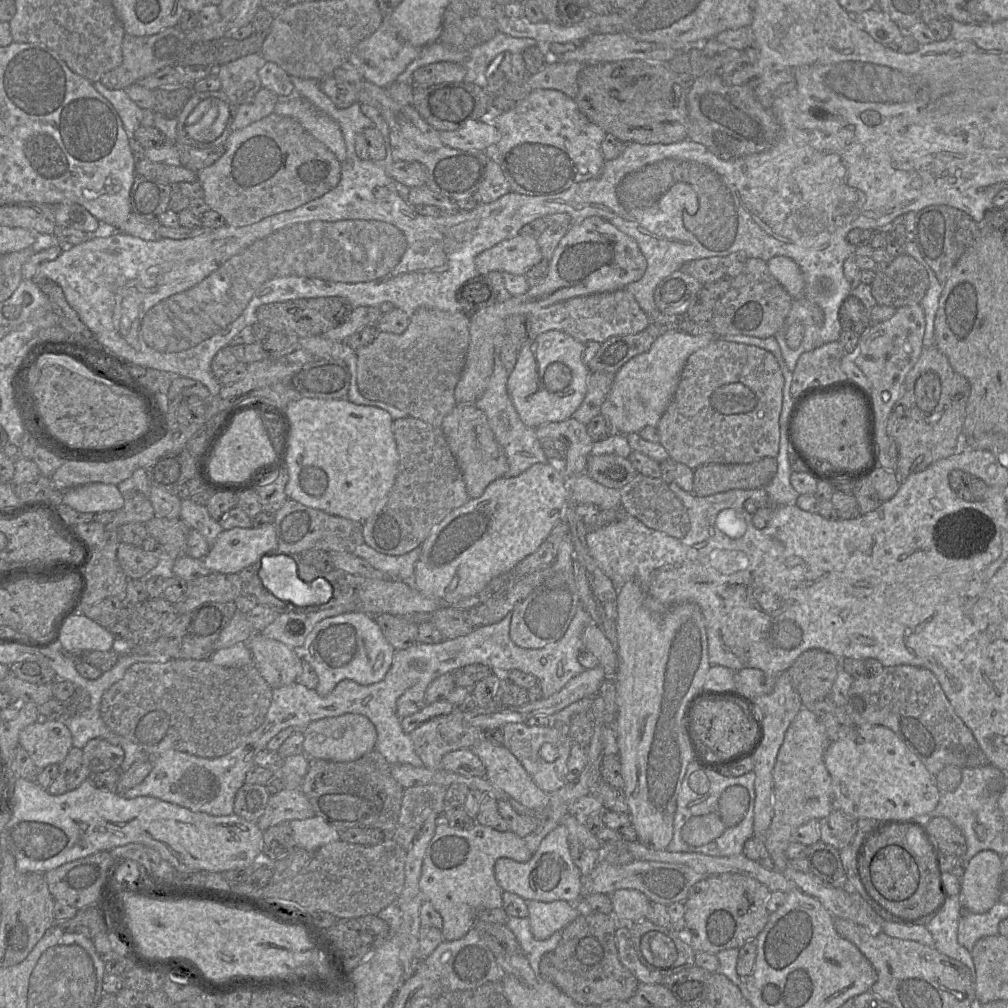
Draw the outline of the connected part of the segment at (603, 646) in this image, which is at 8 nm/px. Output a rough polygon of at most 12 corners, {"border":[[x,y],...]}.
{"border":[[596,623],[582,642],[597,657],[606,678],[615,682],[618,652]]}

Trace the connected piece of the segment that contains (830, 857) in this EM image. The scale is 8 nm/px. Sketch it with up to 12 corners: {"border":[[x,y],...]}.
{"border":[[808,847],[809,873],[835,888],[847,876],[835,847]]}

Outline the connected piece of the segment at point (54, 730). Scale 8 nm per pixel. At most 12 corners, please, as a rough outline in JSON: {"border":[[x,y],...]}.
{"border":[[39,719],[19,734],[38,770],[73,747],[62,719]]}

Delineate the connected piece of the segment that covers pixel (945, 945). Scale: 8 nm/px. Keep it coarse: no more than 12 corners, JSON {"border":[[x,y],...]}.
{"border":[[962,899],[946,903],[925,925],[942,954],[961,961],[976,984],[971,952],[957,940]]}

